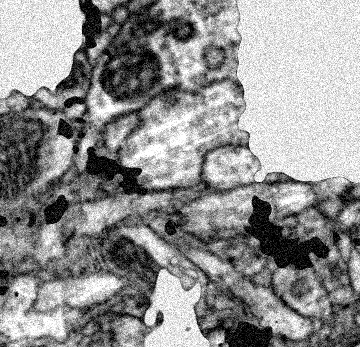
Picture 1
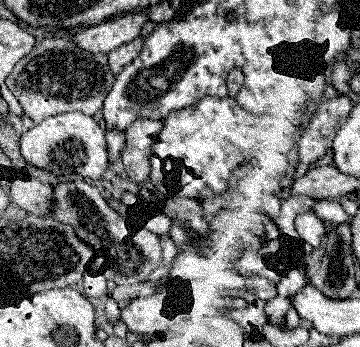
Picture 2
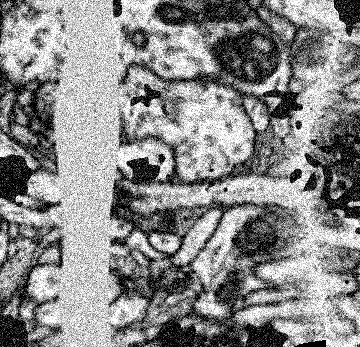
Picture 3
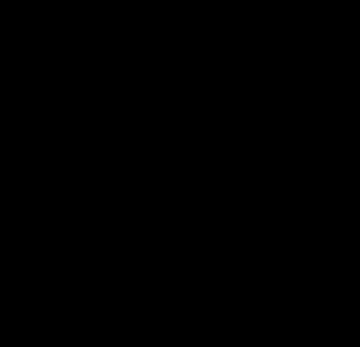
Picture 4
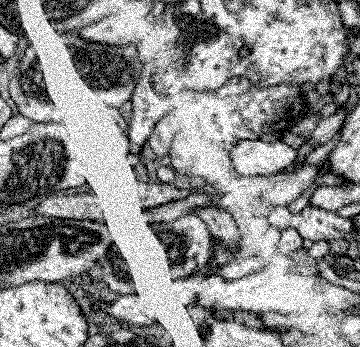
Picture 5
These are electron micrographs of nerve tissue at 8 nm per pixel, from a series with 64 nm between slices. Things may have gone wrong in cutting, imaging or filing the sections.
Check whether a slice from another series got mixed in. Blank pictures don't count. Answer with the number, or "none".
none

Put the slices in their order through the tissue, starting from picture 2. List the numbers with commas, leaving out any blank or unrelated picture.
2, 5, 3, 1

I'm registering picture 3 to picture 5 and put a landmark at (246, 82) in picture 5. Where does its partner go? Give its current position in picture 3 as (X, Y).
(134, 72)

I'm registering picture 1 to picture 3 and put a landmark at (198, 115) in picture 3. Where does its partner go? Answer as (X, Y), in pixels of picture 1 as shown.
(186, 126)

